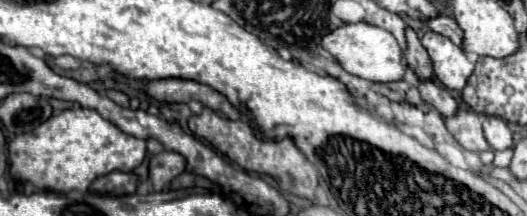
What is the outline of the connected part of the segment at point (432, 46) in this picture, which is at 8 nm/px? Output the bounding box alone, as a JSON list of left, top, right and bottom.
[422,30,474,90]

